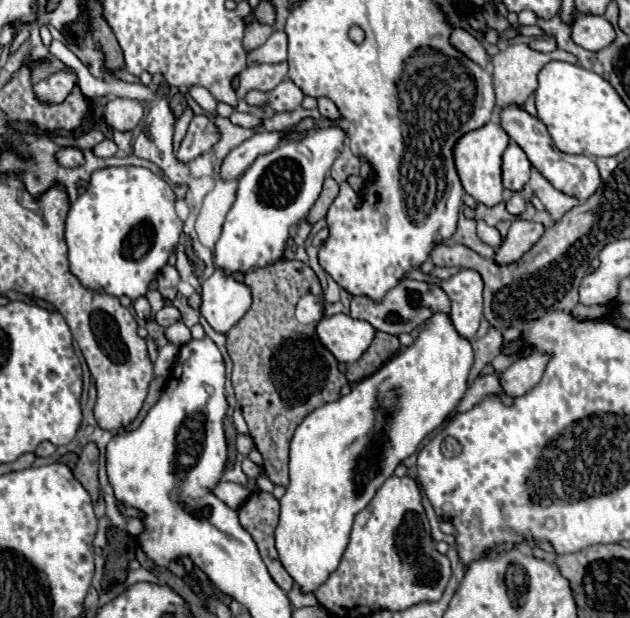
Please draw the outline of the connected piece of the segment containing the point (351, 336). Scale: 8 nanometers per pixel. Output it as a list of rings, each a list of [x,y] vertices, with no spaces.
[[[350,315],[324,317],[318,327],[318,337],[340,363],[354,363],[370,347],[376,329],[368,321],[352,319]]]

